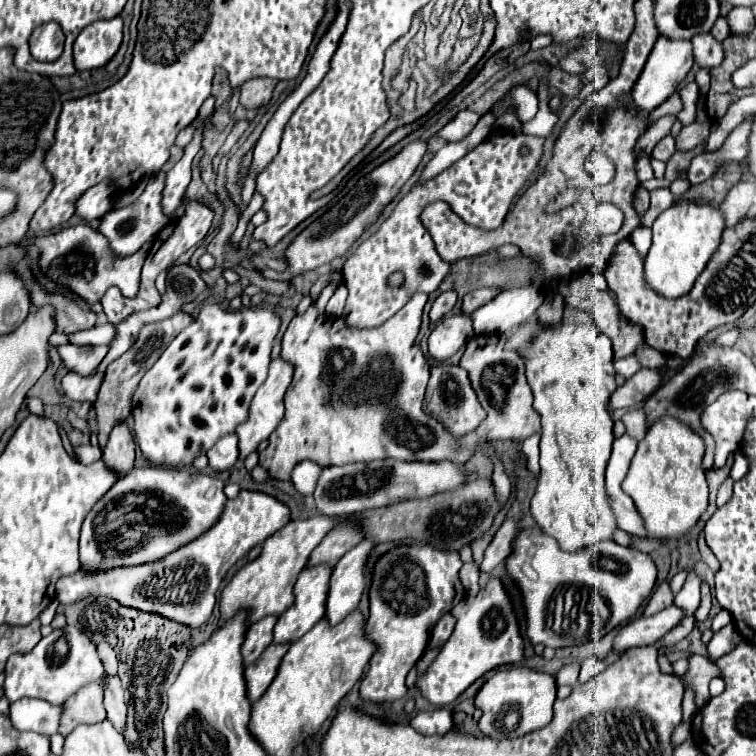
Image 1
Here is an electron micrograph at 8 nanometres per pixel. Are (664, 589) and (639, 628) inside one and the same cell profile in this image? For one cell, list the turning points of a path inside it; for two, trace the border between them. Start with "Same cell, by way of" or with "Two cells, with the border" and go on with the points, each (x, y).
Two cells, with the border (641, 614), (645, 616), (650, 616), (656, 614), (657, 612), (661, 612), (661, 610), (664, 610), (665, 608), (672, 606), (674, 603)

